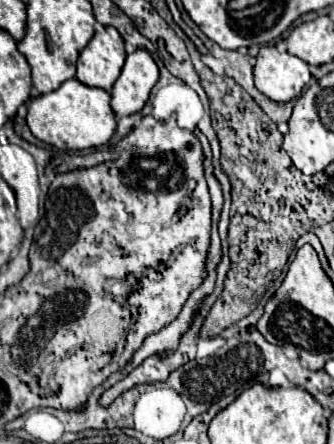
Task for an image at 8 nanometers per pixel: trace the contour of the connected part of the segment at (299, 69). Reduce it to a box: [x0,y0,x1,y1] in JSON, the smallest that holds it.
[253,46,311,102]

